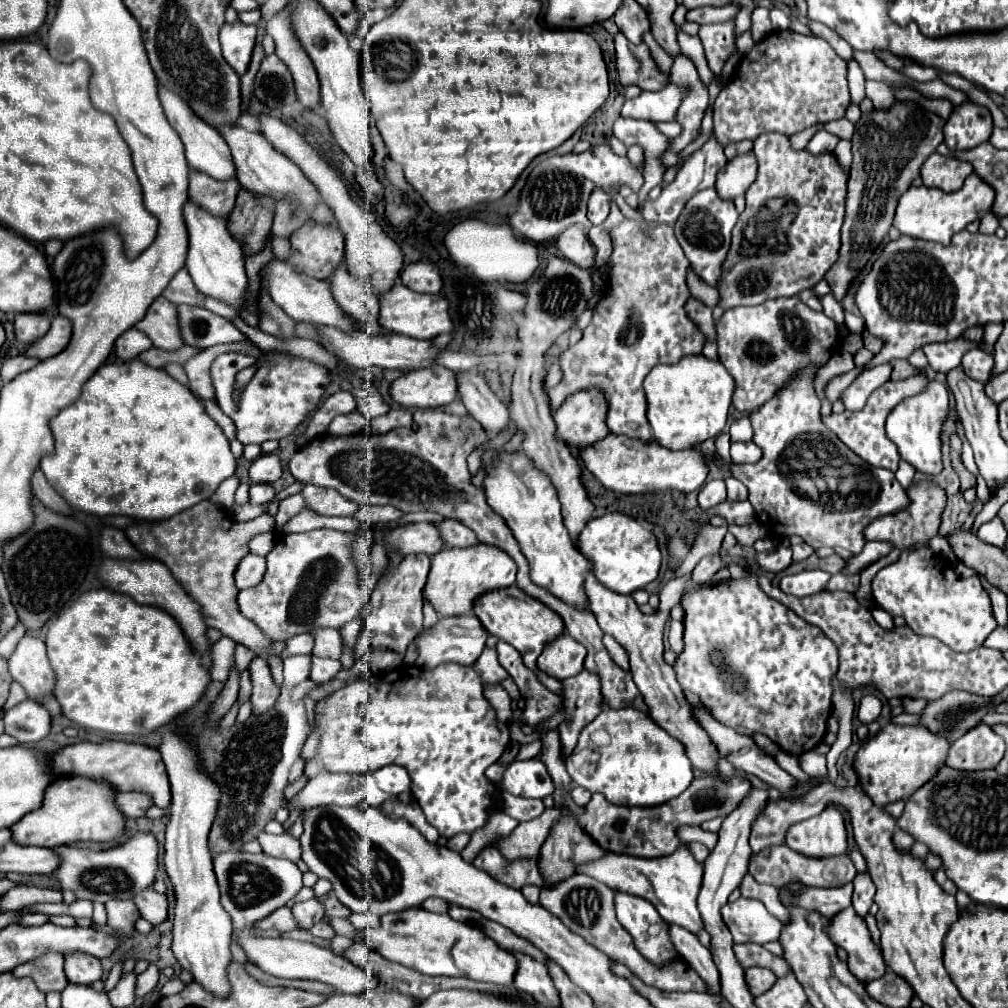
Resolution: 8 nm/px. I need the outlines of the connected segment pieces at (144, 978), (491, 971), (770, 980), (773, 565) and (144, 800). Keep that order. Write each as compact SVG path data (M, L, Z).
M149 965L139 977L137 977L137 987L135 987L135 997L145 997L157 987L159 979L159 969L155 965Z
M421 907L387 913L381 917L379 927L359 931L359 935L381 957L431 977L471 977L473 981L511 985L517 971L515 957L489 939L477 925L455 921L447 913L429 913Z
M749 967L745 971L745 977L747 977L749 989L751 989L751 993L755 997L763 995L765 991L769 991L775 985L775 981L777 981L775 973L771 969L767 969L767 967Z
M779 545L775 551L769 553L757 553L755 561L759 563L759 567L767 573L779 573L783 569L787 569L791 565L791 547Z
M117 793L117 805L127 817L145 817L145 811L153 805L151 797L145 793Z

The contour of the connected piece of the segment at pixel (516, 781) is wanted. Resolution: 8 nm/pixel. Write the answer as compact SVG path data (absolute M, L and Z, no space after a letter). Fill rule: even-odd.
M535 757L529 761L515 761L503 777L503 789L517 797L545 799L555 791L555 785L545 765Z

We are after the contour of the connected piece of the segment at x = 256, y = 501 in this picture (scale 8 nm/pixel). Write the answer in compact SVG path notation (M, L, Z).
M253 483L249 489L251 505L267 505L269 501L273 501L273 497L275 497L275 489L267 483Z

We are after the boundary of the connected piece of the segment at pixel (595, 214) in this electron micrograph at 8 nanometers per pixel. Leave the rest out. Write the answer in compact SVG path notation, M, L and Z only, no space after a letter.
M593 189L587 203L587 219L593 225L601 225L609 215L609 205L611 205L609 195L603 189Z

